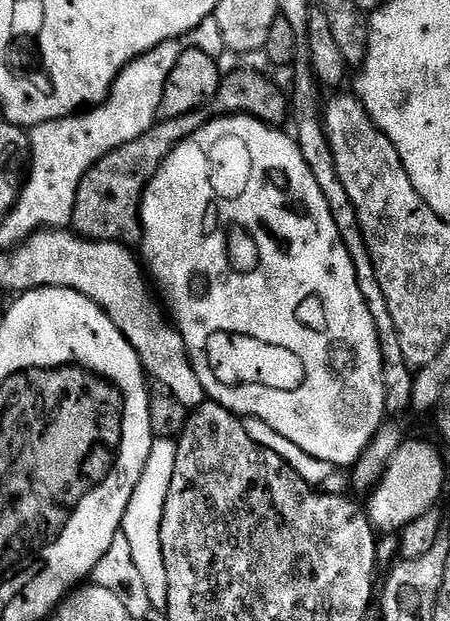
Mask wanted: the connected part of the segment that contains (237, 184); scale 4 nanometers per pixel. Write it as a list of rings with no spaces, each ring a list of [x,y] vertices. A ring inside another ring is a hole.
[[[220,116],[208,119],[201,130],[182,140],[171,151],[169,158],[165,158],[157,174],[147,181],[147,188],[143,191],[141,260],[146,271],[153,277],[157,292],[159,287],[158,295],[165,301],[170,319],[179,329],[206,399],[227,408],[240,418],[255,416],[258,420],[263,420],[273,426],[277,434],[282,434],[284,438],[289,438],[289,442],[301,446],[305,454],[321,462],[334,464],[336,469],[347,470],[362,458],[363,451],[373,442],[388,415],[383,355],[373,314],[369,314],[369,306],[365,306],[365,298],[361,298],[357,274],[353,270],[349,250],[339,237],[333,214],[329,214],[329,202],[325,202],[325,194],[321,194],[321,186],[317,186],[313,170],[309,170],[298,140],[294,135],[287,133],[286,136],[283,131],[282,127],[267,124],[255,116]]]

